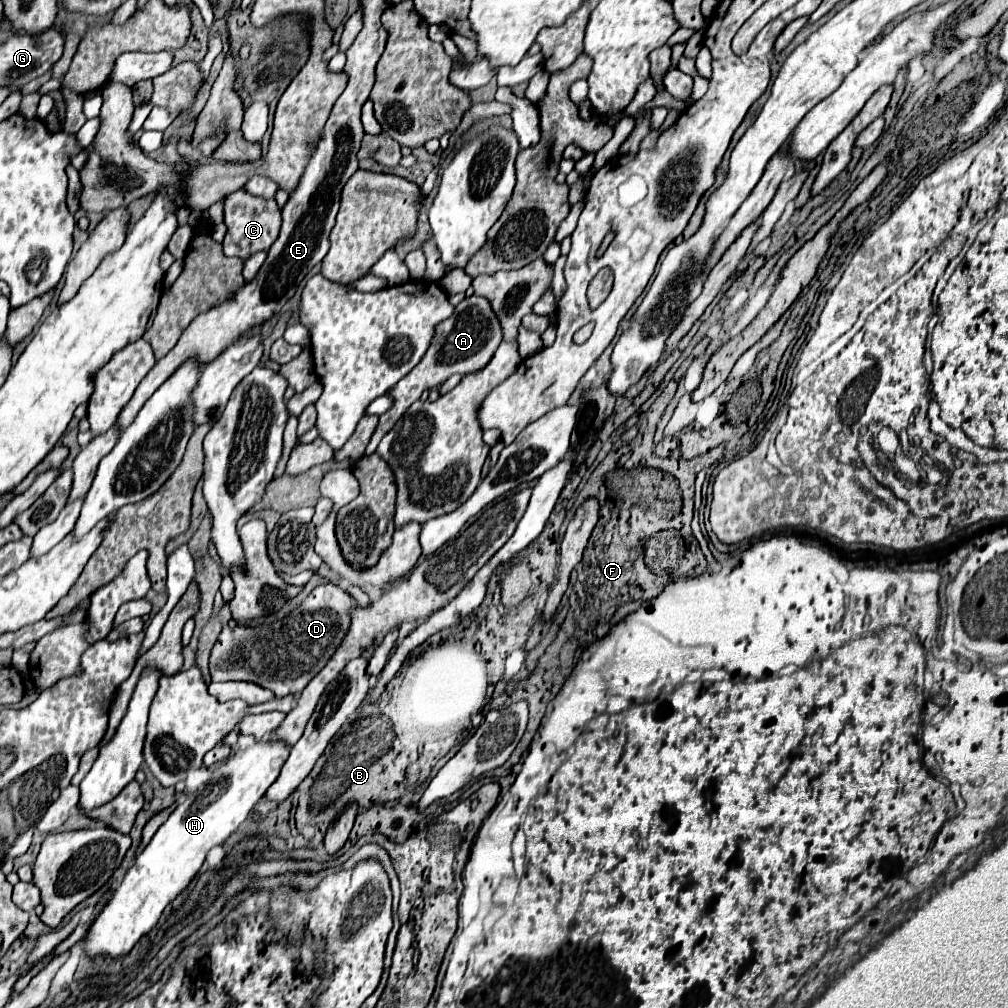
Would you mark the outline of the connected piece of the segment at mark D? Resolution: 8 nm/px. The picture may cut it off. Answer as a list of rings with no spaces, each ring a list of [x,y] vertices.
[[[333,583],[319,585],[315,587],[309,597],[295,607],[285,619],[269,623],[269,625],[237,625],[237,627],[223,627],[219,633],[217,643],[211,649],[209,657],[209,673],[211,681],[253,681],[269,691],[273,691],[275,697],[285,697],[289,693],[301,693],[305,685],[325,667],[329,657],[335,653],[339,643],[343,641],[347,629],[349,629],[349,611],[355,607],[355,601],[339,587]]]

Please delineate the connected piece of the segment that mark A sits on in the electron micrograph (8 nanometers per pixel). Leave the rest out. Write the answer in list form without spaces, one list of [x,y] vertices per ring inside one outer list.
[[[477,295],[465,297],[455,307],[453,315],[449,319],[441,321],[441,325],[437,325],[433,341],[429,343],[425,357],[411,369],[411,373],[407,373],[407,377],[403,377],[387,393],[393,399],[393,407],[379,417],[379,425],[367,445],[367,455],[371,455],[377,449],[381,437],[399,421],[399,417],[409,409],[411,403],[415,403],[421,397],[421,393],[425,389],[433,389],[433,387],[441,385],[445,379],[449,379],[455,373],[469,375],[469,373],[479,371],[481,367],[485,367],[489,363],[489,357],[493,357],[493,353],[497,351],[497,345],[501,343],[501,339],[503,339],[503,333],[501,333],[499,321],[497,321],[489,301],[483,297],[477,297]]]

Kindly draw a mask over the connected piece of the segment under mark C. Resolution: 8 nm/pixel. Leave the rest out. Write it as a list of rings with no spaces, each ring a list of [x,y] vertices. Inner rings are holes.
[[[239,189],[225,197],[225,225],[227,225],[227,233],[223,239],[223,253],[227,257],[247,259],[249,255],[267,251],[273,245],[281,227],[281,209],[277,207],[275,199],[253,197],[251,193]]]

